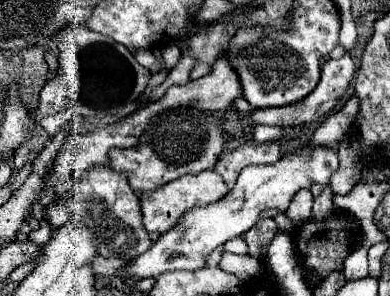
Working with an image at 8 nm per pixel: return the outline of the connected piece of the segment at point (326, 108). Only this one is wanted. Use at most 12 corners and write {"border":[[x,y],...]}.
{"border":[[354,59],[322,63],[322,79],[300,103],[226,113],[224,131],[298,127],[334,111],[354,77]]}

